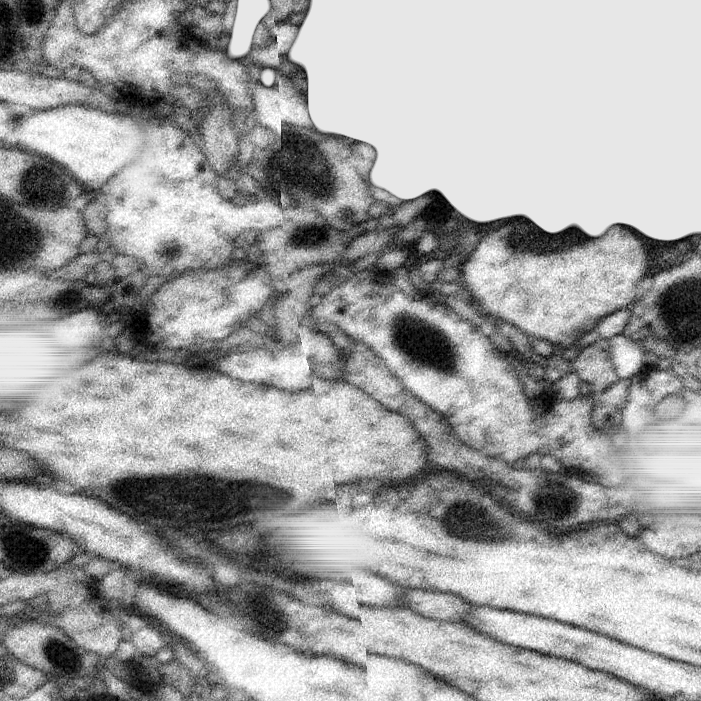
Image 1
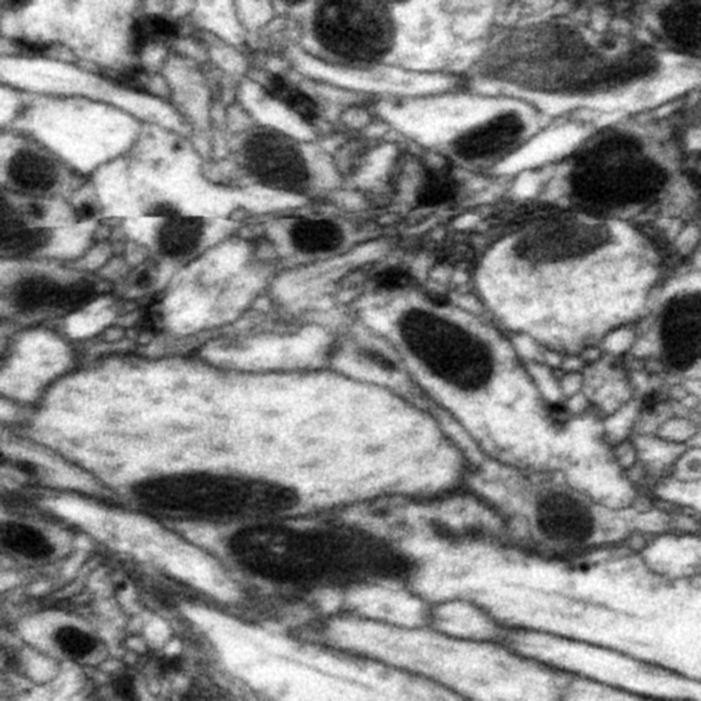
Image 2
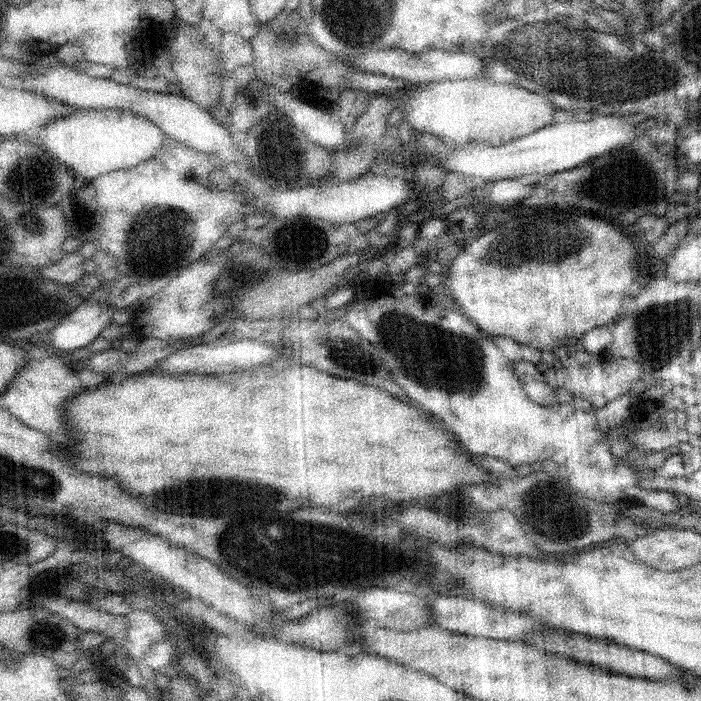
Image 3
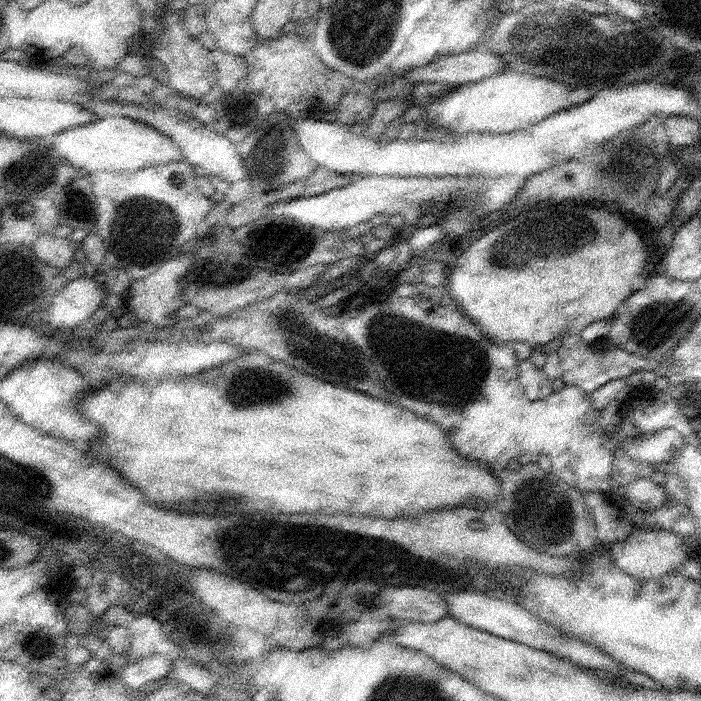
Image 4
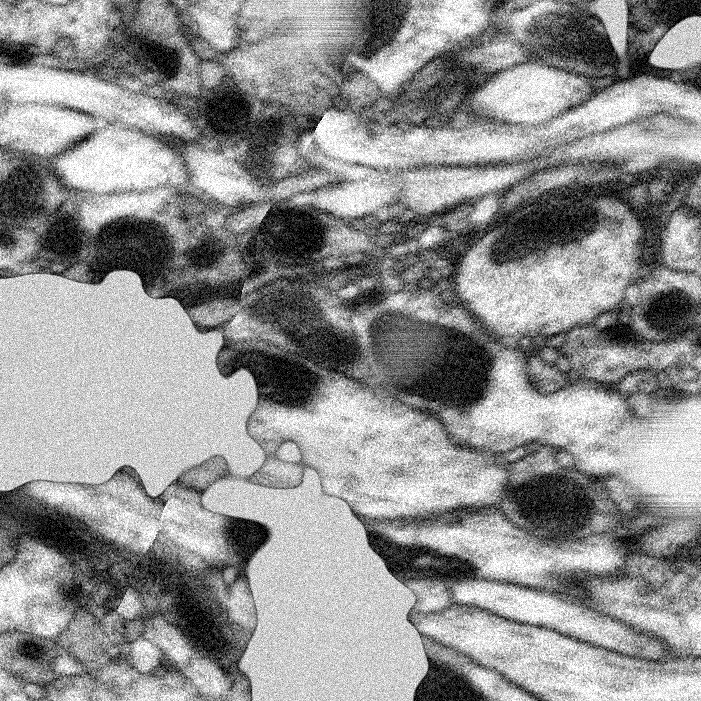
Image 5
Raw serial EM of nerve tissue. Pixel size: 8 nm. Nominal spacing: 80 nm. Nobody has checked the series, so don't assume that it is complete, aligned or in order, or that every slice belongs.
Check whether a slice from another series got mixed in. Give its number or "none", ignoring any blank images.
none

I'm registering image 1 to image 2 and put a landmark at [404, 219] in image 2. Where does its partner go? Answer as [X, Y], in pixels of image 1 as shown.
[388, 214]

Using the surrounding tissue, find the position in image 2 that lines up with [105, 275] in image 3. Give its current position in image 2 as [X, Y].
[124, 262]

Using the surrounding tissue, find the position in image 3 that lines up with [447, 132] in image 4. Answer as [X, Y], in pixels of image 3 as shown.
[439, 131]

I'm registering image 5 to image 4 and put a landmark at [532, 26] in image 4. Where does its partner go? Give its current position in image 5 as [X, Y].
[536, 20]

